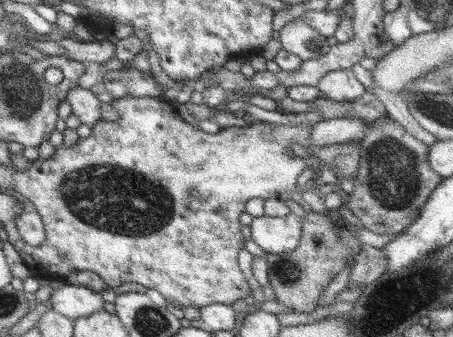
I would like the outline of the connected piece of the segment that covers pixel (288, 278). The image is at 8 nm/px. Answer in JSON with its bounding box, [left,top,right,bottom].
[266,209,362,313]

